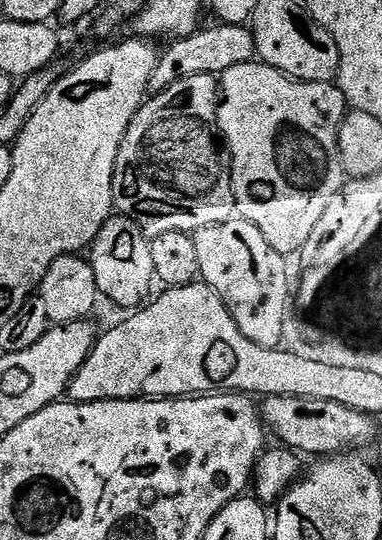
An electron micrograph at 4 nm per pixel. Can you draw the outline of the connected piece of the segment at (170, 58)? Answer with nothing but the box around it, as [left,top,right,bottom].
[150,23,257,94]

